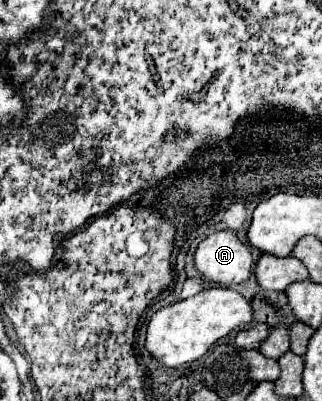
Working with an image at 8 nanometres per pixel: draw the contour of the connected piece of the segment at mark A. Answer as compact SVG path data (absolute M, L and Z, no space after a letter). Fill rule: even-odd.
M221 230L207 236L197 252L195 266L209 282L233 286L245 282L253 272L253 256L233 230Z

